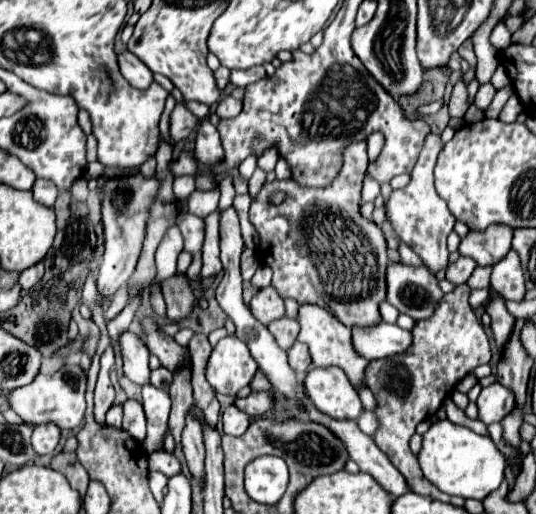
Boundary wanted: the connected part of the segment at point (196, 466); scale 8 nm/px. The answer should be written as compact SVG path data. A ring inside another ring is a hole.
M190 412L186 416L186 428L182 432L182 450L184 450L186 464L190 468L192 478L196 478L200 482L200 488L204 488L204 460L202 460L204 444L202 444L202 432L200 432L198 420L194 420L190 416Z

